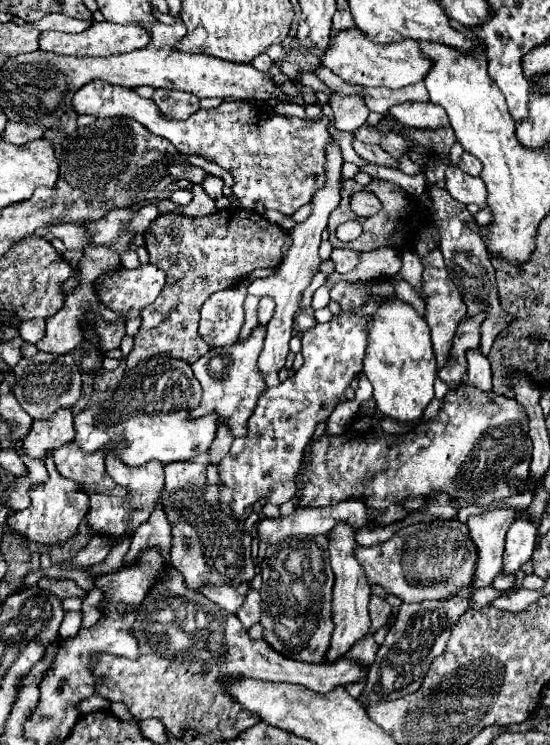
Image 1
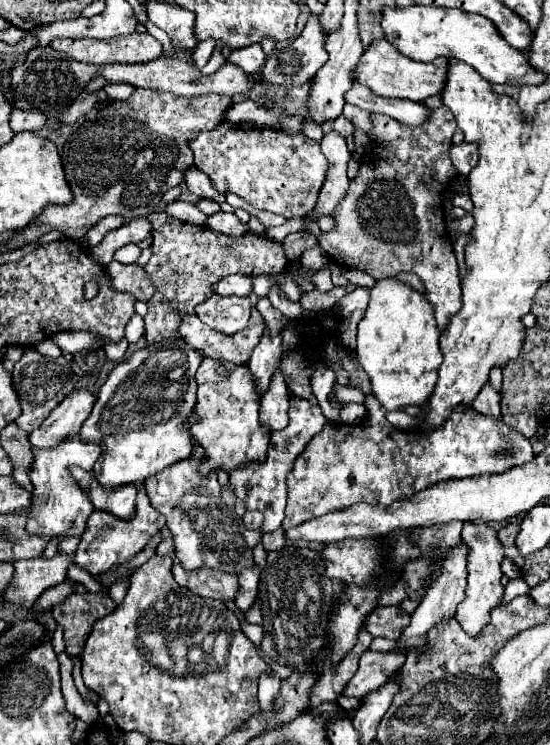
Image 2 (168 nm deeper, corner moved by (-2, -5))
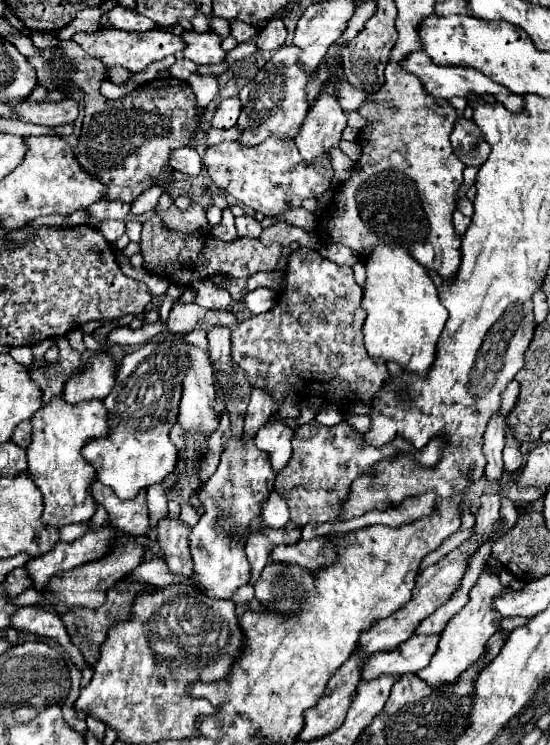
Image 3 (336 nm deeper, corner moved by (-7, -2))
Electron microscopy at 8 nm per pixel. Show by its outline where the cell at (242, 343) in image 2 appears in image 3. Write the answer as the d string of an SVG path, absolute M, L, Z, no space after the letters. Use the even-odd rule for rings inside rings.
M300 247L290 255L290 263L288 263L284 275L284 287L279 294L276 305L262 313L262 315L252 315L248 319L244 319L242 323L236 323L236 319L232 317L230 311L206 311L200 309L194 303L182 305L182 303L174 303L168 319L158 319L152 325L142 325L140 329L130 329L130 327L118 327L112 333L108 333L108 341L106 343L98 343L92 335L84 335L84 345L88 351L104 351L110 349L112 345L142 345L148 343L150 339L154 339L158 333L190 333L194 329L212 329L216 325L228 325L232 329L232 357L234 361L246 371L246 375L250 377L250 383L254 387L260 389L268 389L270 395L276 399L276 413L280 411L282 401L294 393L300 397L310 397L310 395L318 395L324 397L326 401L332 401L340 411L344 411L346 407L350 407L352 403L370 403L372 397L382 389L384 381L388 379L388 369L386 363L382 359L372 359L364 347L364 333L362 333L362 325L364 325L364 309L360 305L360 297L362 297L362 287L356 283L354 279L354 271L352 267L342 267L336 265L328 259L324 259L318 251Z

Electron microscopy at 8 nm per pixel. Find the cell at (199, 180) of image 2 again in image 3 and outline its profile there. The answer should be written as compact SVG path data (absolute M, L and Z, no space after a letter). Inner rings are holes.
M188 147L176 149L176 151L172 153L168 165L170 165L174 171L186 173L186 175L190 175L190 177L200 175L200 171L202 171L202 159L200 159L198 151L188 149Z

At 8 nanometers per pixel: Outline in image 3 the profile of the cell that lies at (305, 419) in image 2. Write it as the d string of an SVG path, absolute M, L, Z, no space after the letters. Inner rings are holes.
M272 491L272 497L268 497L268 501L264 503L262 521L274 529L280 529L286 525L286 521L290 521L288 505L284 505L284 499L280 497L280 493Z

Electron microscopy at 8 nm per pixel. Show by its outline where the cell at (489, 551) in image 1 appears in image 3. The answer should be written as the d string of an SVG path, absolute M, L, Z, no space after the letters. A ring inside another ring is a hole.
M486 569L482 571L478 583L474 585L474 589L470 591L470 601L466 603L466 607L448 621L446 629L442 631L442 639L436 651L436 657L430 661L428 667L420 669L420 679L424 683L428 683L430 687L442 687L442 685L450 685L456 683L460 679L460 675L470 669L484 653L486 649L486 641L490 635L494 635L498 631L500 625L500 615L494 613L492 605L488 605L488 601L492 601L492 597L496 597L496 593L500 593L500 589L504 589L504 585L500 583L498 577L492 577Z

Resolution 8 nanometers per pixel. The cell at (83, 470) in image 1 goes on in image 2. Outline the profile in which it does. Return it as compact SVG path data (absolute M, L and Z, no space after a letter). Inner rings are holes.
M95 478L87 484L87 494L91 496L97 510L107 510L119 518L131 518L135 514L135 484L121 484L117 488L105 488Z

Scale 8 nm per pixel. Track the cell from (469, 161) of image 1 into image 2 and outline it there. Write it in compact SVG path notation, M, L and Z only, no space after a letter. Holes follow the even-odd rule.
M459 144L459 146L451 146L451 160L453 160L453 166L455 170L461 174L461 176L469 176L469 172L475 168L477 164L477 148L473 144Z

